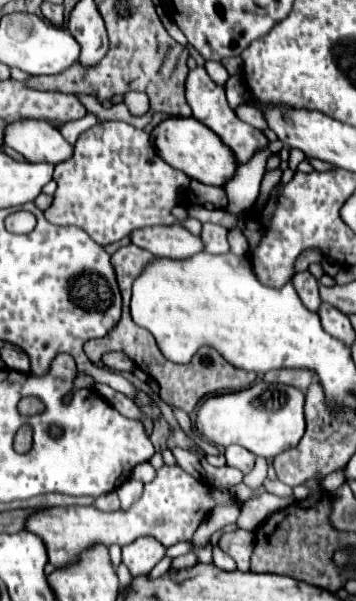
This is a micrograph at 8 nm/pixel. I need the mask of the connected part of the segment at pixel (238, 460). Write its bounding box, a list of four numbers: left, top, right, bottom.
[225,446,257,474]

